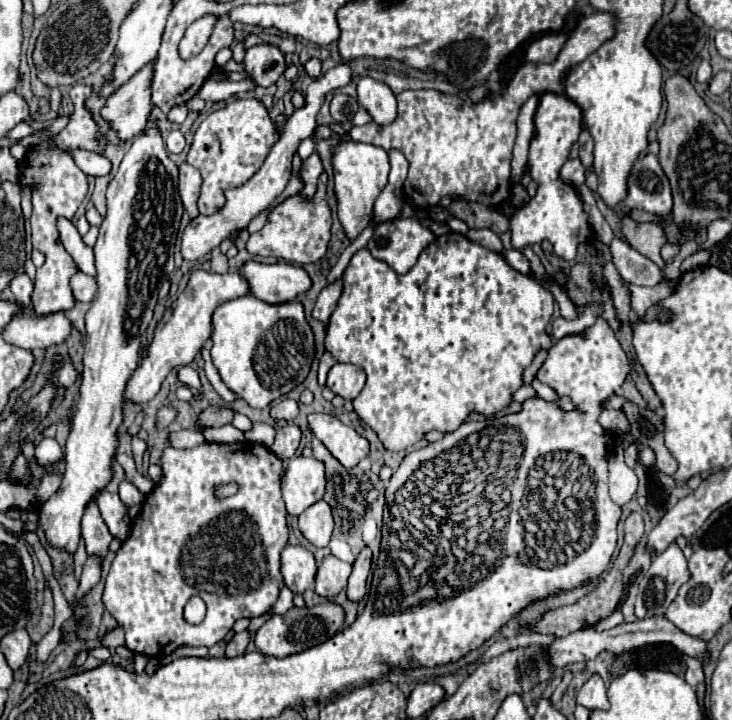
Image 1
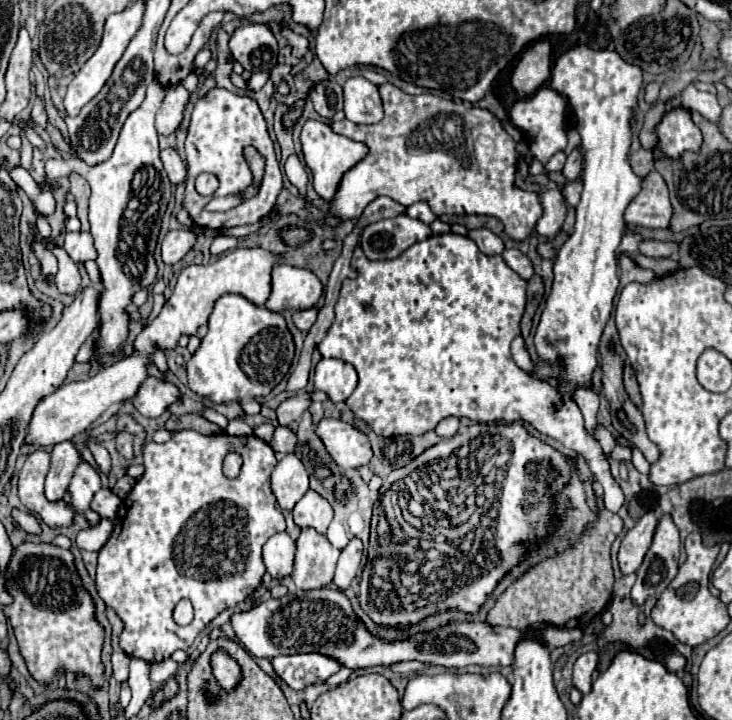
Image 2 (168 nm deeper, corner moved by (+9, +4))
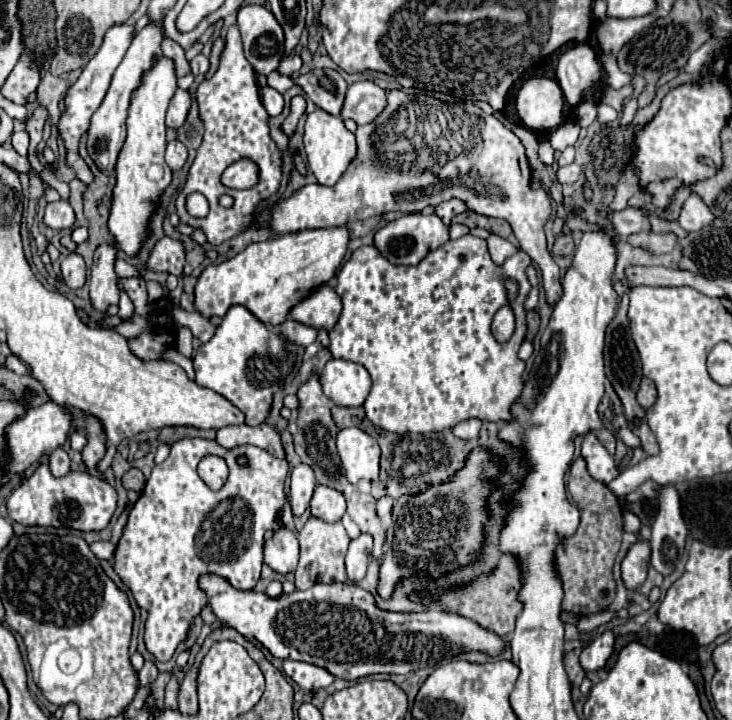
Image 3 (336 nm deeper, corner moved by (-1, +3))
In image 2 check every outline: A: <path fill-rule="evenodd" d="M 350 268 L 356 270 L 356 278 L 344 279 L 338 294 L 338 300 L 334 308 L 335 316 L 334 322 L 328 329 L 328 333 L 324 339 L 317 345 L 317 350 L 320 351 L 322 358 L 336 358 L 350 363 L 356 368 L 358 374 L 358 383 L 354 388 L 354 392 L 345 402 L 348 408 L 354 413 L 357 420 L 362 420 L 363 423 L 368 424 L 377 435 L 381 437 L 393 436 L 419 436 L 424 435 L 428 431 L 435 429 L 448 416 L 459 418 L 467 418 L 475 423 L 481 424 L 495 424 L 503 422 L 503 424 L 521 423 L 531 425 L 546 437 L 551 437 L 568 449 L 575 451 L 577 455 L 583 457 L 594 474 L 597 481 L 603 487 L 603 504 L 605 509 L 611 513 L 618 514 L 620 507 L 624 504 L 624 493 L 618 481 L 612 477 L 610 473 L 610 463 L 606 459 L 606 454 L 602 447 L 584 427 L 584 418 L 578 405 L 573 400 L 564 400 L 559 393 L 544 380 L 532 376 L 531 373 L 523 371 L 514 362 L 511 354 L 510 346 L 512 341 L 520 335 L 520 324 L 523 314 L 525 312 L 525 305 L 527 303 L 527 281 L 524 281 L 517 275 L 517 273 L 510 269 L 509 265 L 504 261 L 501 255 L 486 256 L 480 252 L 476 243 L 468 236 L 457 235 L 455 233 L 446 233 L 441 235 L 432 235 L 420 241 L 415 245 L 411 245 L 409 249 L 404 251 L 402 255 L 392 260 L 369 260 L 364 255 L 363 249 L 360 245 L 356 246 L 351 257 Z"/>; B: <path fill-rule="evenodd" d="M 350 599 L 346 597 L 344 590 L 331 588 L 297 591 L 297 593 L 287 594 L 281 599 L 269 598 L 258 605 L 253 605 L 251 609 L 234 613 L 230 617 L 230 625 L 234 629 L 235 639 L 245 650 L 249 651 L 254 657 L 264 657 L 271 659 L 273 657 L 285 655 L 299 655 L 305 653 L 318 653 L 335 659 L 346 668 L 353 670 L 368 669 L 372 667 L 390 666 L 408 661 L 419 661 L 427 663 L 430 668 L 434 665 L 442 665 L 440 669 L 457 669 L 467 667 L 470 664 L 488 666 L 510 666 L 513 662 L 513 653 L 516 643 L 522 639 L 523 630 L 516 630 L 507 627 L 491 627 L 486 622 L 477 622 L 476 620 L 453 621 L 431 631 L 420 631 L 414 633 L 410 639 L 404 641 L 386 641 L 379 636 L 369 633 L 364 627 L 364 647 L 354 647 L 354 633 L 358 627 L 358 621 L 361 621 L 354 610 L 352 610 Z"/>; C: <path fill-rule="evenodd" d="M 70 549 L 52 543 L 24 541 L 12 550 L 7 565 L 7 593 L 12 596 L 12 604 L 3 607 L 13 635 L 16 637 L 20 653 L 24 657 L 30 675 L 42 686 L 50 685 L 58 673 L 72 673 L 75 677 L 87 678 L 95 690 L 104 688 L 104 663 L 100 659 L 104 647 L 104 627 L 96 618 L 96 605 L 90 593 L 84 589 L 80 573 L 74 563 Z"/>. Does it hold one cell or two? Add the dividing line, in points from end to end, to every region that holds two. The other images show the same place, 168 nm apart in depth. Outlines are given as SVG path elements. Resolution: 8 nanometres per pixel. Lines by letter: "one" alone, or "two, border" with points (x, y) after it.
A: one
B: one
C: one

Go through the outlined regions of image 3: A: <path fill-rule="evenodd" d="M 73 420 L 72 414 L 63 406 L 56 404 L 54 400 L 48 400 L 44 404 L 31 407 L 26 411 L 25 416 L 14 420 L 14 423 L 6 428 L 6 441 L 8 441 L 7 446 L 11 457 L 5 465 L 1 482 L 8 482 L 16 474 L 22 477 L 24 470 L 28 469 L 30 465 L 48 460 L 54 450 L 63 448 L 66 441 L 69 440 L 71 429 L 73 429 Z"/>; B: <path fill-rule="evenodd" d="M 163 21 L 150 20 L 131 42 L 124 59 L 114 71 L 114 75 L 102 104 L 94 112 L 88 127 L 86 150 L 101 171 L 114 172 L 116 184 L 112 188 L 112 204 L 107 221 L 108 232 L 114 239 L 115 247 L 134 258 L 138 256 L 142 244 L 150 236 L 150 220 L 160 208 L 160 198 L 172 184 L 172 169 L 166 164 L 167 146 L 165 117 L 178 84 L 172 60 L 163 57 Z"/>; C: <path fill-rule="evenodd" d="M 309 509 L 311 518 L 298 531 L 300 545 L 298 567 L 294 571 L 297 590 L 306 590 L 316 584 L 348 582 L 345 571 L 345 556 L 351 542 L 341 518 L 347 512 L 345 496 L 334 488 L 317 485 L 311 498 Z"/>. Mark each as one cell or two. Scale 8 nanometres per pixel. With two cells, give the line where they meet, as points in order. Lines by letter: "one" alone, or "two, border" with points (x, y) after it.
A: one
B: two, border (162, 57), (142, 77), (131, 95), (125, 117), (125, 139), (114, 171)
C: two, border (312, 517), (314, 516), (328, 522), (340, 521)

